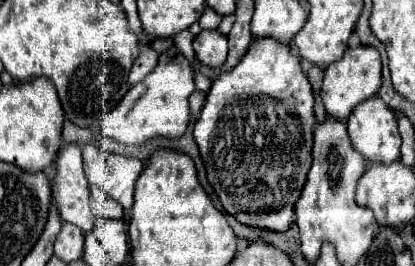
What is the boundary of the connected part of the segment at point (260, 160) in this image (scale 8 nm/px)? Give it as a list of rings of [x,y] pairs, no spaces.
[[[254,40],[238,66],[212,82],[202,114],[194,126],[194,138],[206,166],[206,178],[224,210],[244,226],[286,232],[294,222],[294,206],[312,166],[314,128],[314,90],[300,66],[300,58],[290,52],[290,46]]]

